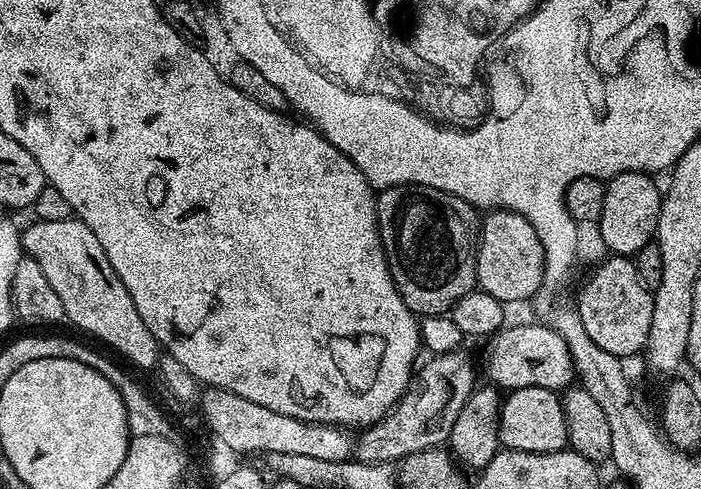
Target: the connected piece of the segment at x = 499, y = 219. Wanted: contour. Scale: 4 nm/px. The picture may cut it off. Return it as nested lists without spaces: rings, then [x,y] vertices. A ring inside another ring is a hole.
[[[492,210],[483,217],[478,228],[478,247],[476,250],[476,282],[479,291],[512,306],[515,300],[528,300],[536,291],[541,291],[544,283],[544,251],[542,242],[522,218],[507,210]]]

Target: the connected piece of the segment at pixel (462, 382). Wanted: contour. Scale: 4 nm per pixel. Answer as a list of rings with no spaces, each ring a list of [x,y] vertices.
[[[464,350],[441,356],[432,354],[427,358],[429,360],[424,365],[419,365],[412,383],[392,411],[371,428],[363,429],[362,440],[354,446],[355,463],[396,464],[410,454],[447,445],[454,422],[458,422],[458,414],[462,414],[462,406],[466,406],[478,387],[478,364]]]

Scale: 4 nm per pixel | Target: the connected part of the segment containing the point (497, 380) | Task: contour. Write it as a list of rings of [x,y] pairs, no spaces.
[[[516,324],[505,326],[487,341],[484,348],[482,372],[489,376],[491,383],[500,390],[515,390],[538,386],[560,394],[573,387],[577,369],[572,361],[570,346],[556,329],[544,324]]]

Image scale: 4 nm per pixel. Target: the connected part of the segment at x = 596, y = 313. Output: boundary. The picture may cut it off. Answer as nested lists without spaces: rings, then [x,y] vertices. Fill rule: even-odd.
[[[615,254],[607,257],[588,276],[588,281],[580,288],[580,297],[574,304],[574,310],[579,314],[582,326],[586,326],[586,334],[594,346],[602,346],[606,354],[614,354],[621,358],[627,358],[635,354],[643,353],[648,347],[648,335],[650,334],[650,318],[654,318],[653,289],[648,288],[638,278],[635,259]]]

